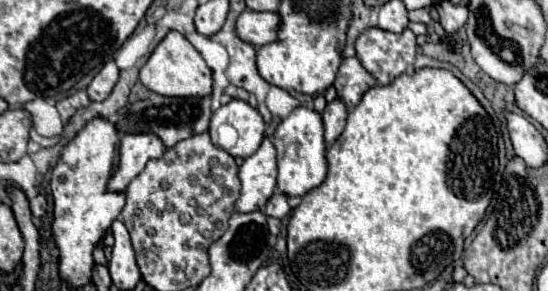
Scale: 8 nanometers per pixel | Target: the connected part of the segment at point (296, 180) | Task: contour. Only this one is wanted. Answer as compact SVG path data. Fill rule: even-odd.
M296 106L276 128L274 146L278 150L278 188L288 196L304 196L308 190L320 186L326 178L326 142L324 142L324 124L322 114L308 106ZM298 140L300 142L300 158L290 160L286 156L286 146Z

